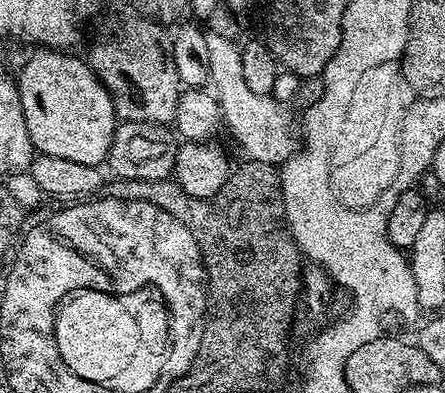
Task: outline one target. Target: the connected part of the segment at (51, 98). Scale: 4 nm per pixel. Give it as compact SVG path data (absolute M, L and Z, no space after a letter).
M36 49L36 54L17 70L17 85L21 96L21 112L25 116L25 128L29 128L29 140L38 153L57 156L60 160L73 160L76 164L102 167L113 144L117 119L113 100L91 70L90 61L81 59L75 52Z

